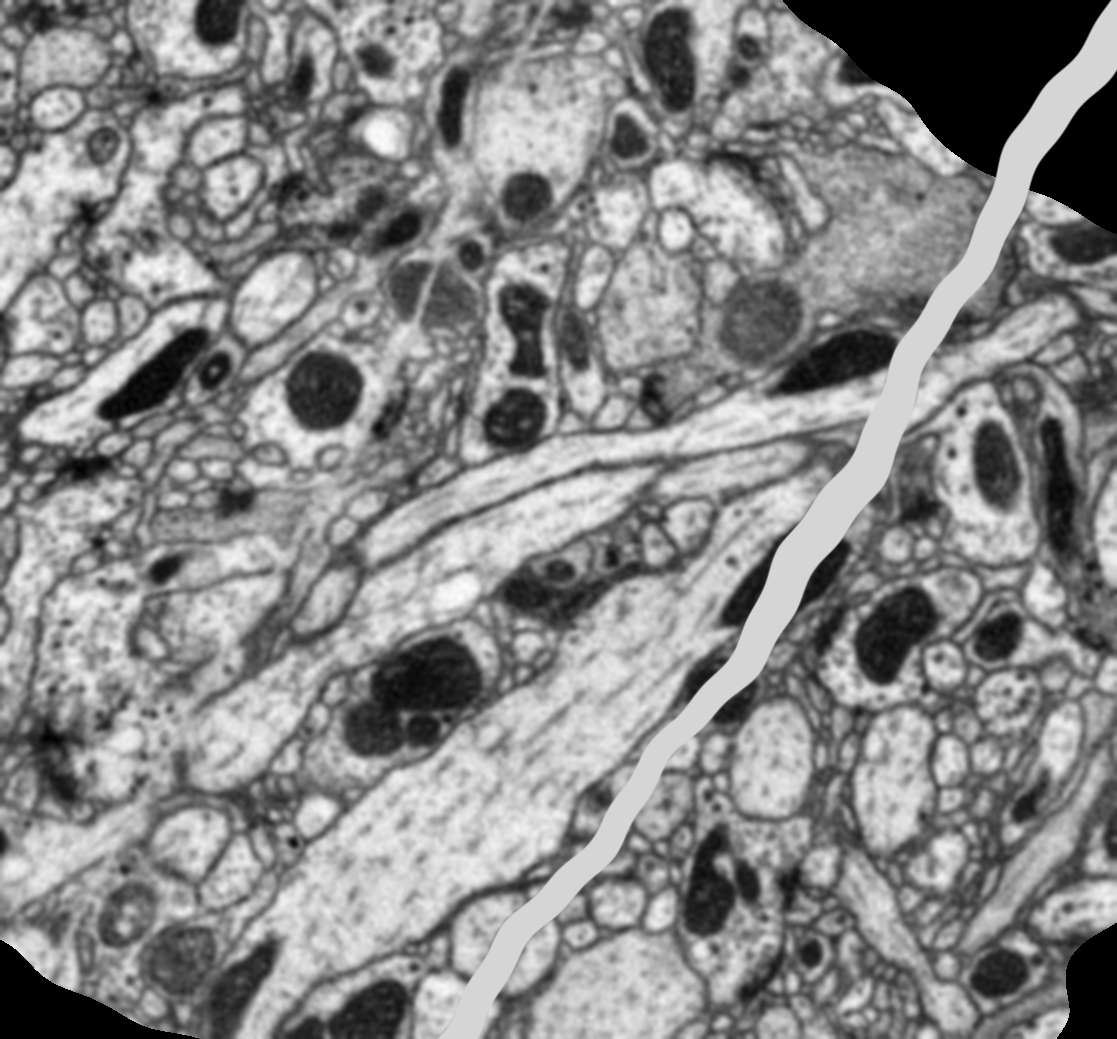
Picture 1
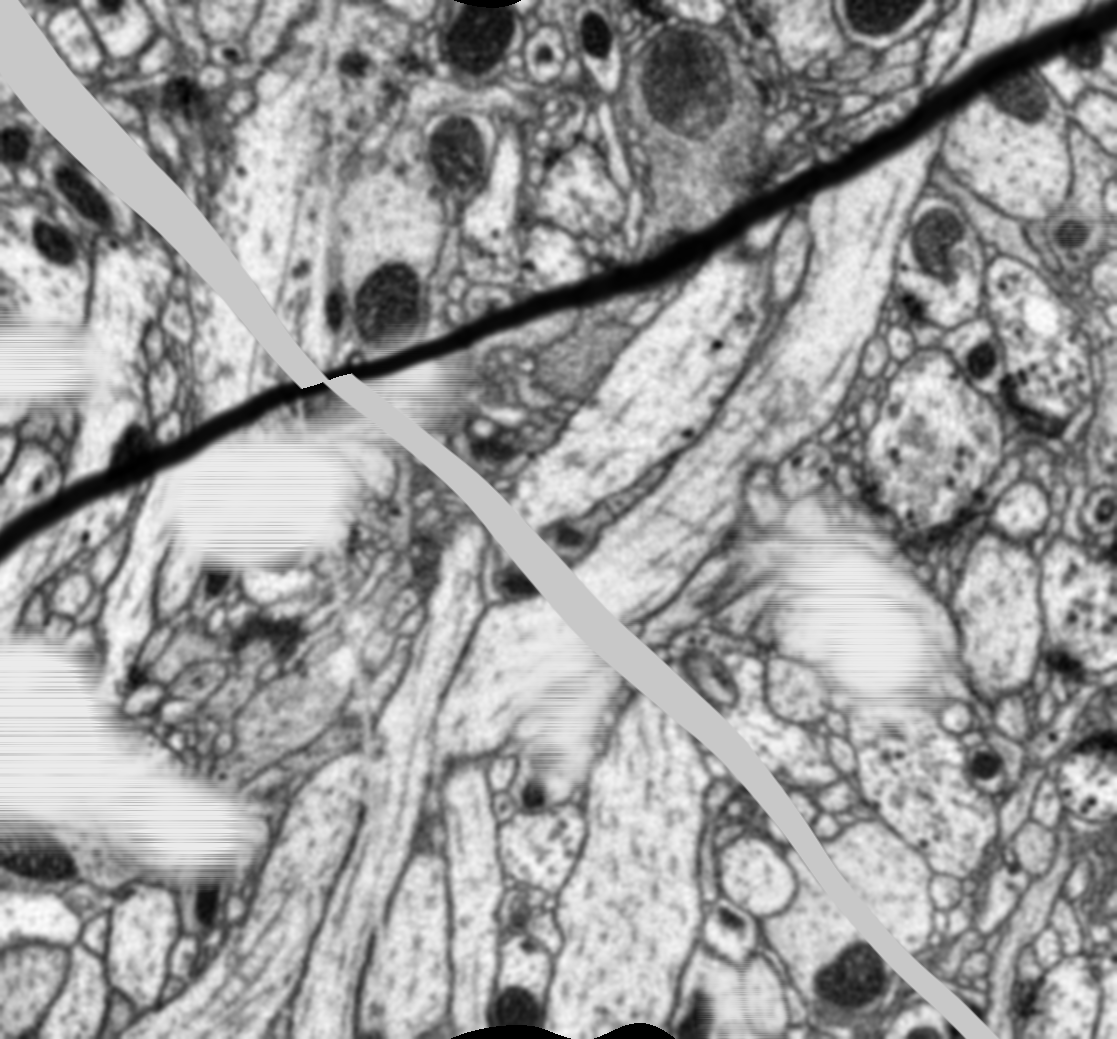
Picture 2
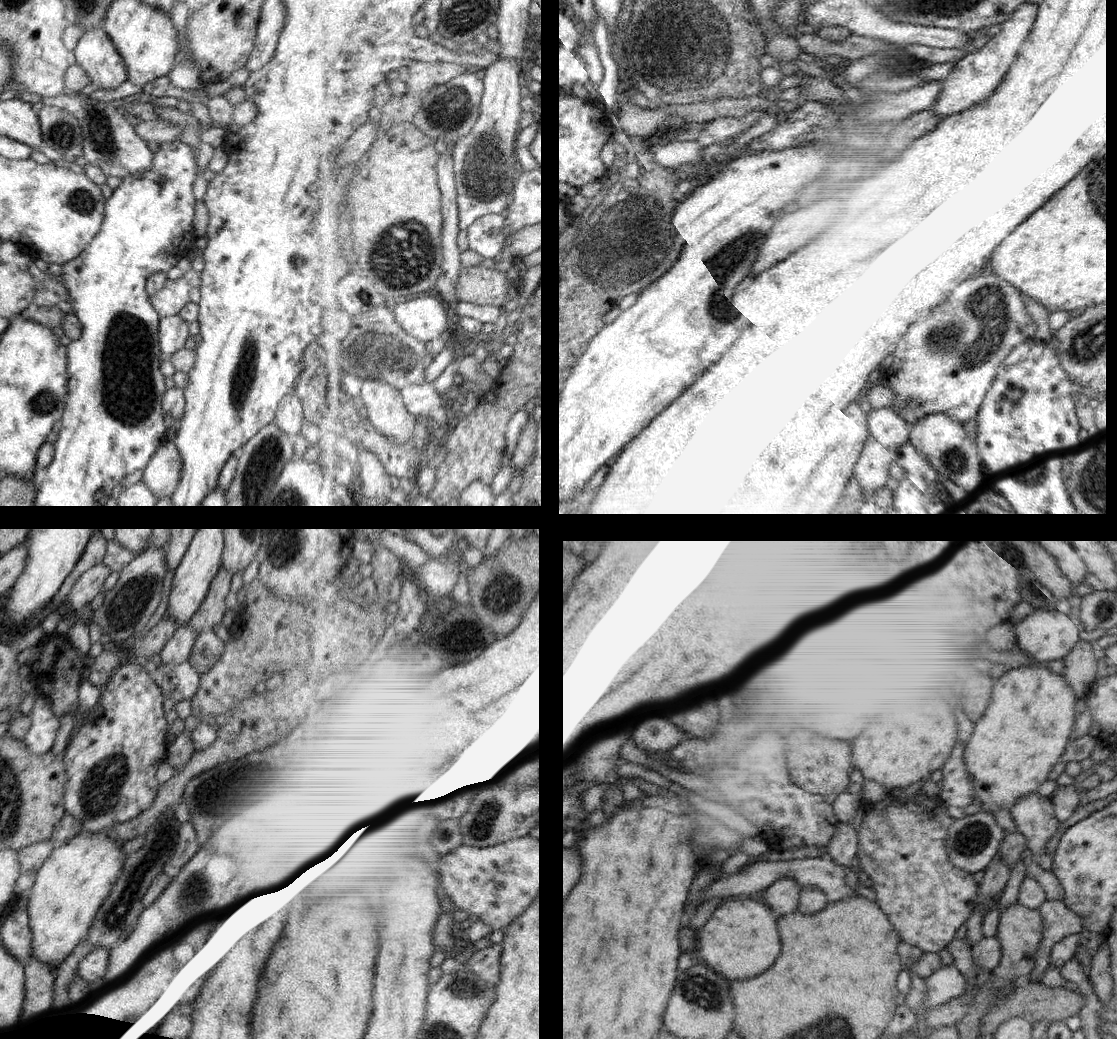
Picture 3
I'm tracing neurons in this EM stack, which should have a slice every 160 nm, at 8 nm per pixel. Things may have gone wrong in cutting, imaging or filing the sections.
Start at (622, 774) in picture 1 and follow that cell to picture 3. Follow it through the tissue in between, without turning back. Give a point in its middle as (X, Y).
(821, 764)

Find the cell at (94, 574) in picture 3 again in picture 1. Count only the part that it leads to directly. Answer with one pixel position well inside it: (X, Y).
(36, 369)

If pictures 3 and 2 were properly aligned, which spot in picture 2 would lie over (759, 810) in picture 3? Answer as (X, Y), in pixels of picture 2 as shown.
(759, 743)

